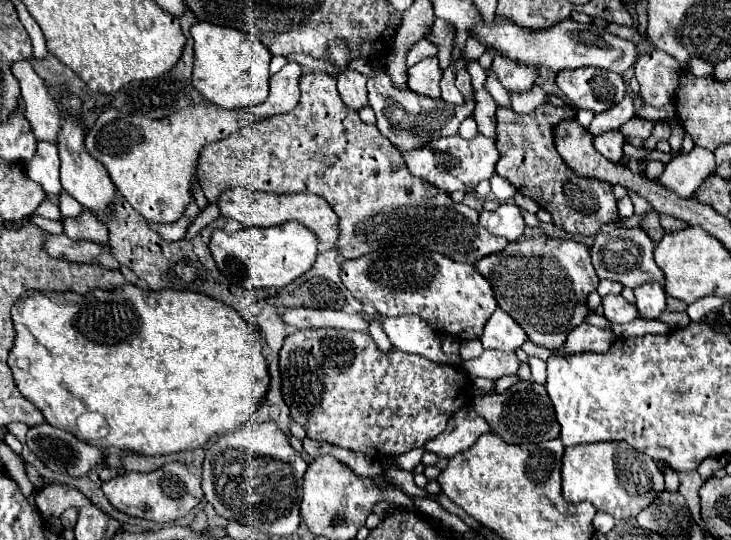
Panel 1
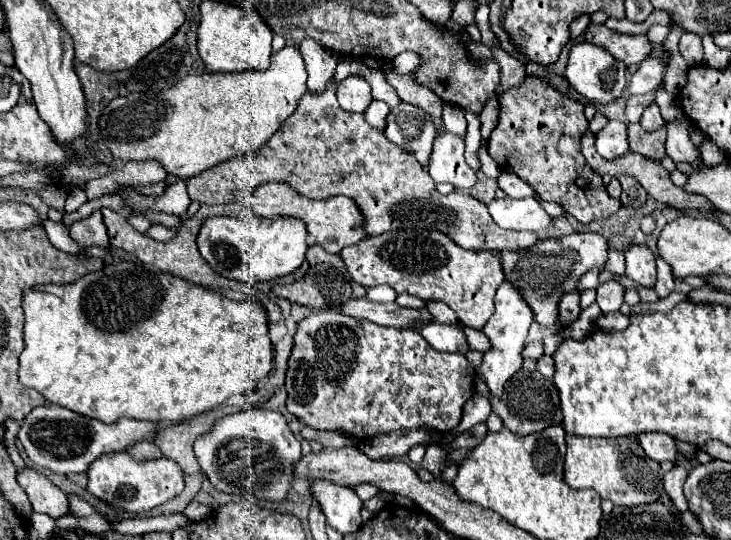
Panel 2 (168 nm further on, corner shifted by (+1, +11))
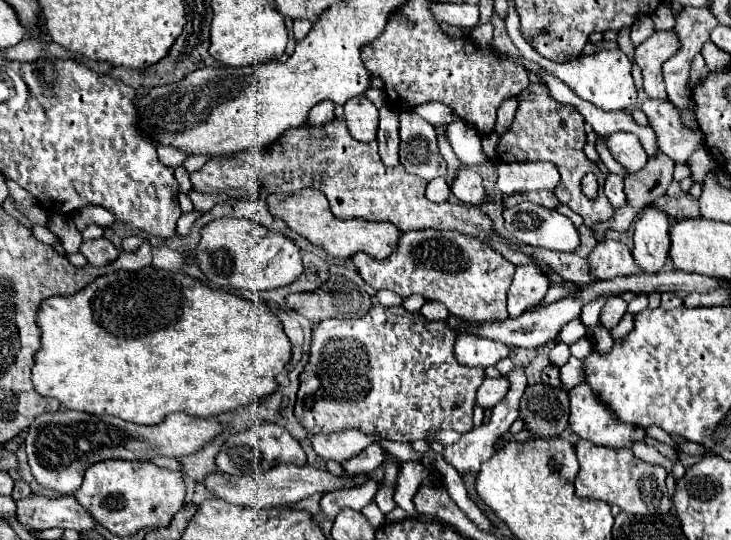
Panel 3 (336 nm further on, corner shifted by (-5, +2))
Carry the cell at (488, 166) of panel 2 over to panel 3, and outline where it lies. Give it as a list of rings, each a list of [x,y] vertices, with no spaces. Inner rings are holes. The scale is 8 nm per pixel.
[[[456,118],[454,122],[450,122],[446,126],[446,136],[448,136],[448,140],[450,140],[452,148],[454,148],[454,154],[462,162],[462,166],[476,166],[476,164],[498,166],[500,164],[498,160],[484,154],[482,136],[468,122]]]

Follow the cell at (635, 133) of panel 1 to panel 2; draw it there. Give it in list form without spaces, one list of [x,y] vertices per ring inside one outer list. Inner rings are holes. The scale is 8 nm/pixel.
[[[650,103],[644,113],[642,113],[642,119],[640,119],[640,125],[646,129],[646,131],[656,131],[664,125],[664,119],[660,117],[660,109],[656,103]]]

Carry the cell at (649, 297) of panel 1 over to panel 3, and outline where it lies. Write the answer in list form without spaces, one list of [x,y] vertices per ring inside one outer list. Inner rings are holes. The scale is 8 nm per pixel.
[[[646,210],[636,222],[632,256],[642,272],[658,274],[658,270],[666,264],[670,250],[668,230],[668,216],[660,210]]]

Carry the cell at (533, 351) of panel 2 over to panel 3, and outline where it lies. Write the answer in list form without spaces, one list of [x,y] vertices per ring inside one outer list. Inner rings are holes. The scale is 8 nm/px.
[[[560,342],[560,344],[556,344],[556,346],[550,350],[548,358],[550,358],[550,364],[556,364],[556,366],[560,368],[560,366],[564,366],[564,364],[568,362],[568,358],[570,358],[570,350],[568,350],[566,344]]]

